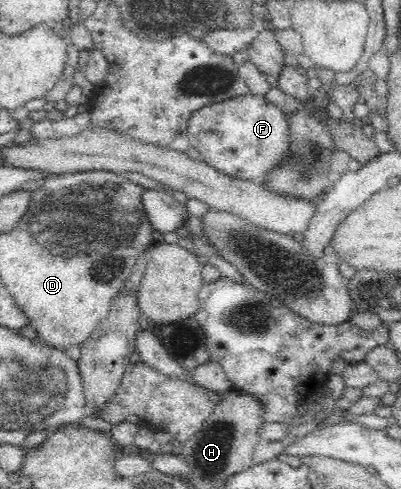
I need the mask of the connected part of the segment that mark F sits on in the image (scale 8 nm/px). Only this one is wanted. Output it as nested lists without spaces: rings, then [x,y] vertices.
[[[249,92],[223,102],[208,104],[192,112],[188,122],[189,144],[199,151],[200,160],[216,168],[219,172],[241,180],[263,182],[265,176],[269,174],[269,170],[275,168],[289,150],[287,118],[288,115],[271,104],[264,95],[254,95]]]

